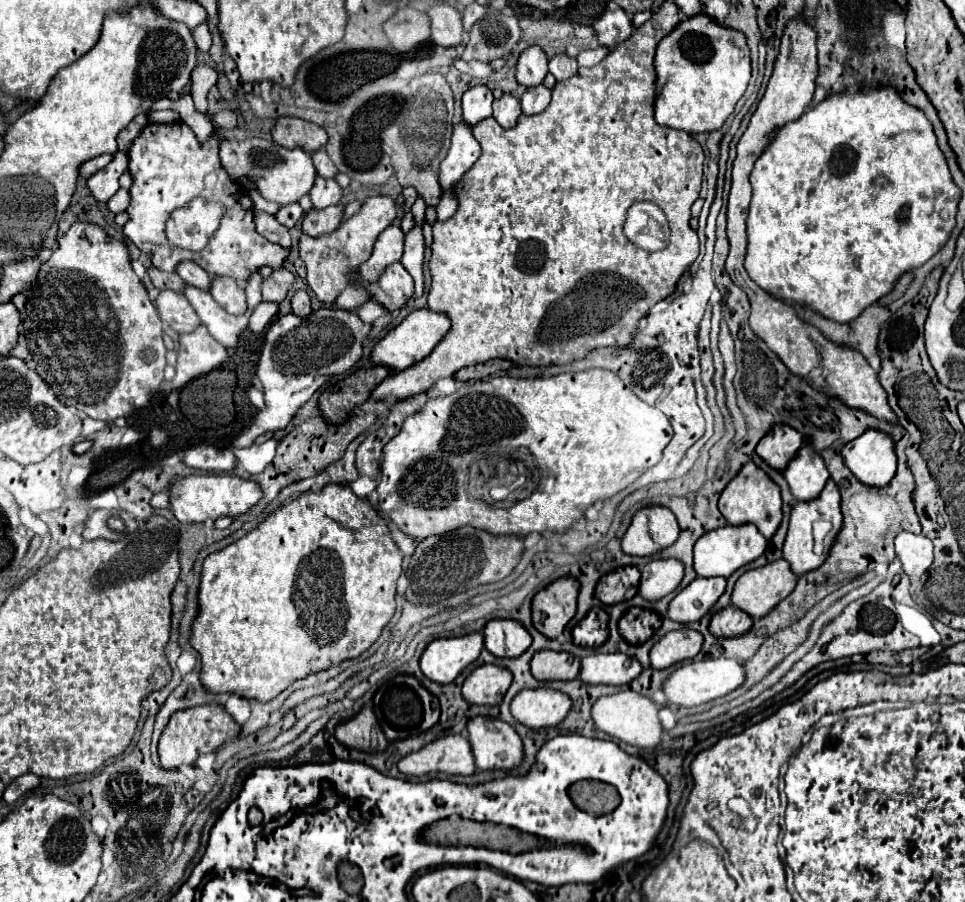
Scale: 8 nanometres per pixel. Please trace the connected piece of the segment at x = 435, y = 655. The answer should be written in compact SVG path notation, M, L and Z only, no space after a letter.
M470 632L466 636L432 640L420 658L422 672L434 682L452 682L470 662L480 656L484 648L482 638L484 636L480 632Z

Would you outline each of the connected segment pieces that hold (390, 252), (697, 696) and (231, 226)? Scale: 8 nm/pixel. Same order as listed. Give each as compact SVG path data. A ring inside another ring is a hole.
M392 224L378 236L372 256L360 266L360 272L368 274L360 276L360 280L376 282L388 264L398 262L402 258L402 250L404 250L404 232Z
M716 658L716 660L700 660L700 662L688 662L682 664L680 668L676 668L662 684L662 692L666 694L670 704L676 706L698 706L698 704L706 704L714 698L722 698L726 694L730 694L732 690L736 690L740 684L744 682L744 668L740 662L728 660L728 658Z
M184 122L148 124L142 134L132 142L128 158L128 170L134 178L134 186L130 190L132 202L128 206L130 222L124 226L124 234L144 254L152 256L156 268L174 272L180 260L194 260L210 276L230 276L238 282L244 282L264 264L272 268L282 266L288 256L288 250L268 242L256 232L252 200L242 190L242 186L234 182L220 166L218 144L214 136L210 136L208 142L202 146ZM198 196L204 200L222 202L226 206L226 214L208 246L200 252L190 252L184 248L176 248L168 242L168 238L164 236L164 224L176 208L182 208L186 202Z

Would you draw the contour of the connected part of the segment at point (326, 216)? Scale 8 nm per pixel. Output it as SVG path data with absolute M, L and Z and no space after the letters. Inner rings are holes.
M328 206L322 210L308 210L302 220L302 230L308 236L318 236L320 232L332 232L342 222L342 206Z

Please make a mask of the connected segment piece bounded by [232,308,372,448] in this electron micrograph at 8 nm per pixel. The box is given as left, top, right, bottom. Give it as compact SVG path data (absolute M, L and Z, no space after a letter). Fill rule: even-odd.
M320 308L306 318L296 314L278 316L266 332L262 358L258 358L256 366L256 376L260 378L266 394L266 408L258 412L258 416L234 439L233 446L248 447L260 434L284 430L294 414L324 382L328 382L328 378L348 372L360 360L362 340L368 336L370 328L372 326L362 322L356 312L340 308Z

